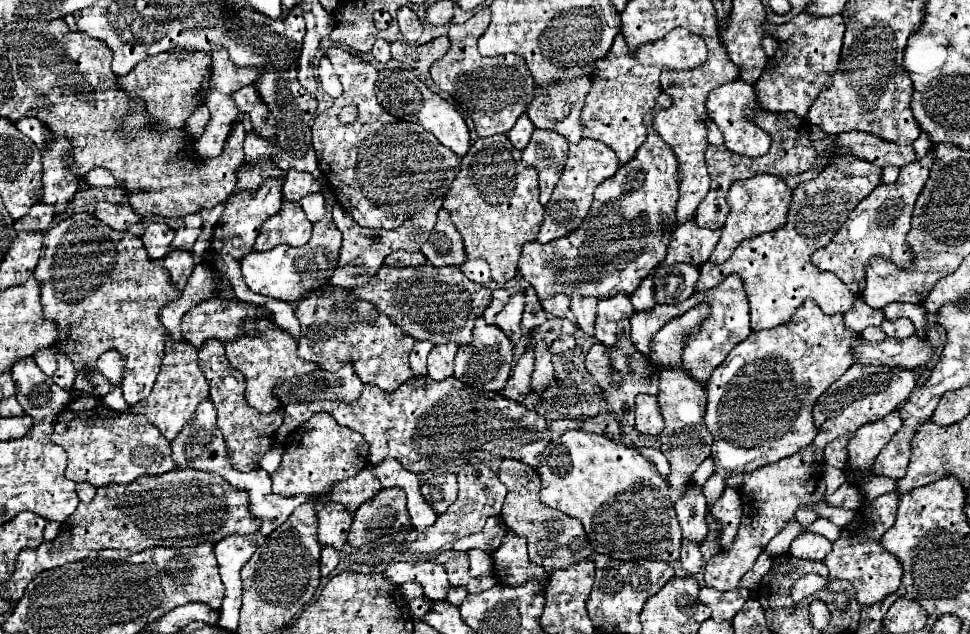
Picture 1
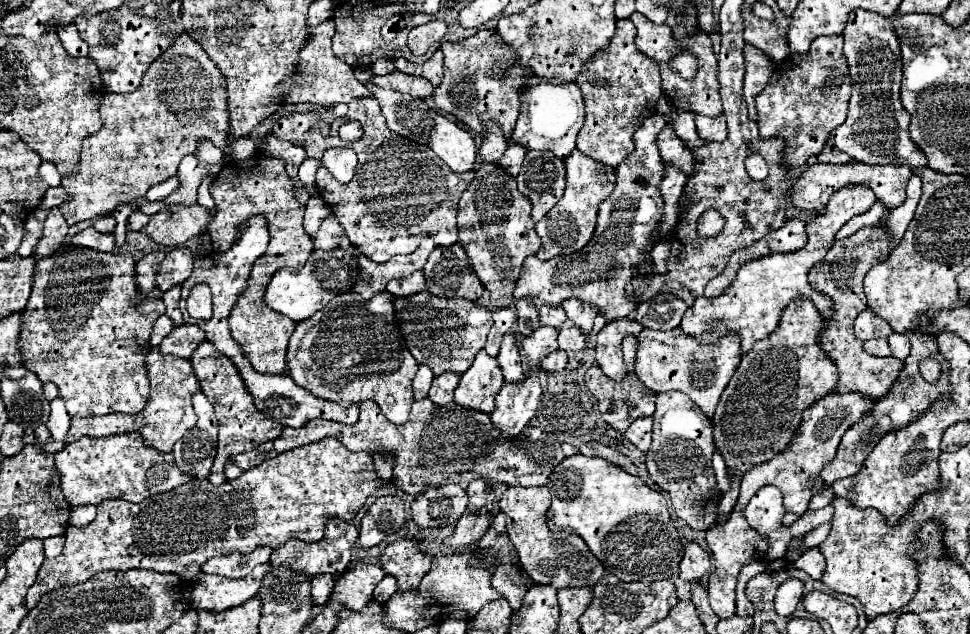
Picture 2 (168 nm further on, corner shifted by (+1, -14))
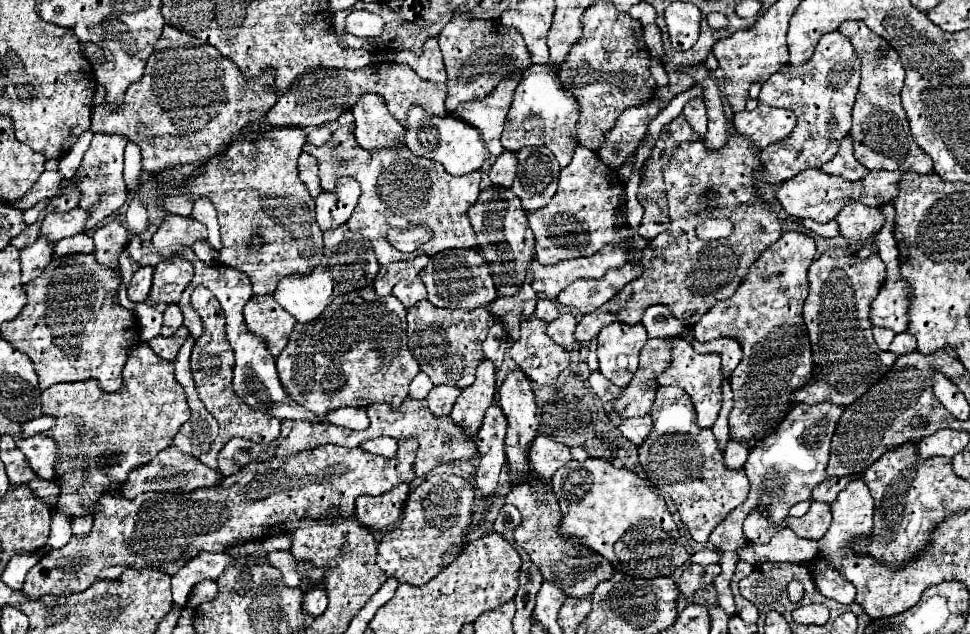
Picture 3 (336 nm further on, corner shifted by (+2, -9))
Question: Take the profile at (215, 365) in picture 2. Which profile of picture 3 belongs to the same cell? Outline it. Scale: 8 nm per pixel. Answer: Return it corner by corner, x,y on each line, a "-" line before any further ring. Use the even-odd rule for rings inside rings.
194,287
192,291
192,307
198,311
198,315
204,321
204,333
196,339
192,355
190,355
190,367
192,367
192,377
198,389
198,395
202,399
202,403
206,405
206,409
218,419
220,423
220,433
212,445
212,449
208,453
204,453
200,457
200,461
210,467
210,469
218,469
218,453
220,449
232,439
232,437
242,437
242,439
250,439
254,443
270,443
280,435
280,421
254,411
252,407
248,407
232,389
232,373
234,373
234,353
230,351
230,345
226,343
226,333
224,333
224,315
220,309
220,303
214,299
214,295
206,289
206,287

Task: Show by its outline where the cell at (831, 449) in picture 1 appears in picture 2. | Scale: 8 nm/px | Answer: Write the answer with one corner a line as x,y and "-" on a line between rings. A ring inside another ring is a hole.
909,334
909,340
913,344
913,350
911,350
911,356
905,358
905,366
897,378
897,382
887,390
885,396
877,398
873,408
869,412
863,414
863,418
851,426
843,438
841,438
841,444
837,448
837,456
831,464
827,464
821,472
821,478
825,480
825,484
833,484
835,480
841,480
841,478
847,478
847,476
855,476
865,458
873,452
875,444
879,444
879,440
887,434
887,432
893,432
893,430
899,430
899,428
905,428
907,424
915,422
919,416
923,416
923,412
933,404
933,402
939,402
939,398
949,398
951,396
951,382
949,382
949,364
947,360
939,354
937,350
937,342
935,342
935,336
927,334
927,336
919,336
919,334
-
923,358
935,358
941,362
941,368
943,368
943,374
941,374
941,380
937,384
929,384
923,380
921,372
919,372
919,362

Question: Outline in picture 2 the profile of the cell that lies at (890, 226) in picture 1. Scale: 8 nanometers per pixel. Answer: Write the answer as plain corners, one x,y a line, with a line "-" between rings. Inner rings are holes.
871,226
861,228
853,236
845,240
837,240
825,258
817,262
809,272
809,284
819,292
831,298
831,314
823,316
823,330
819,334
819,346
823,352
827,352
829,360
837,366
839,372
839,384
835,388
835,394
843,392
859,392
861,396
867,396
871,400
881,398
887,388
897,380
899,372
903,370
903,362
889,356
889,358
875,358
869,356
861,348
861,340
853,334
853,322
859,312
867,308
865,304
865,292
863,292
863,278
871,270
871,266
887,260
889,256
889,232
883,226

